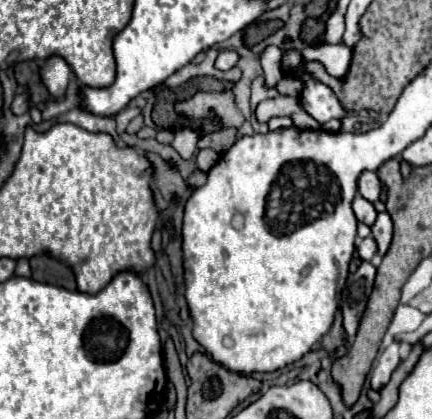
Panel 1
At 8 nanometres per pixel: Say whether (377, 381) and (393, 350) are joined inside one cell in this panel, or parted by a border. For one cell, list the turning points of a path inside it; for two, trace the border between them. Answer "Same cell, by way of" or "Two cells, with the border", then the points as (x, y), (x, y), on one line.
Same cell, by way of (383, 360)

